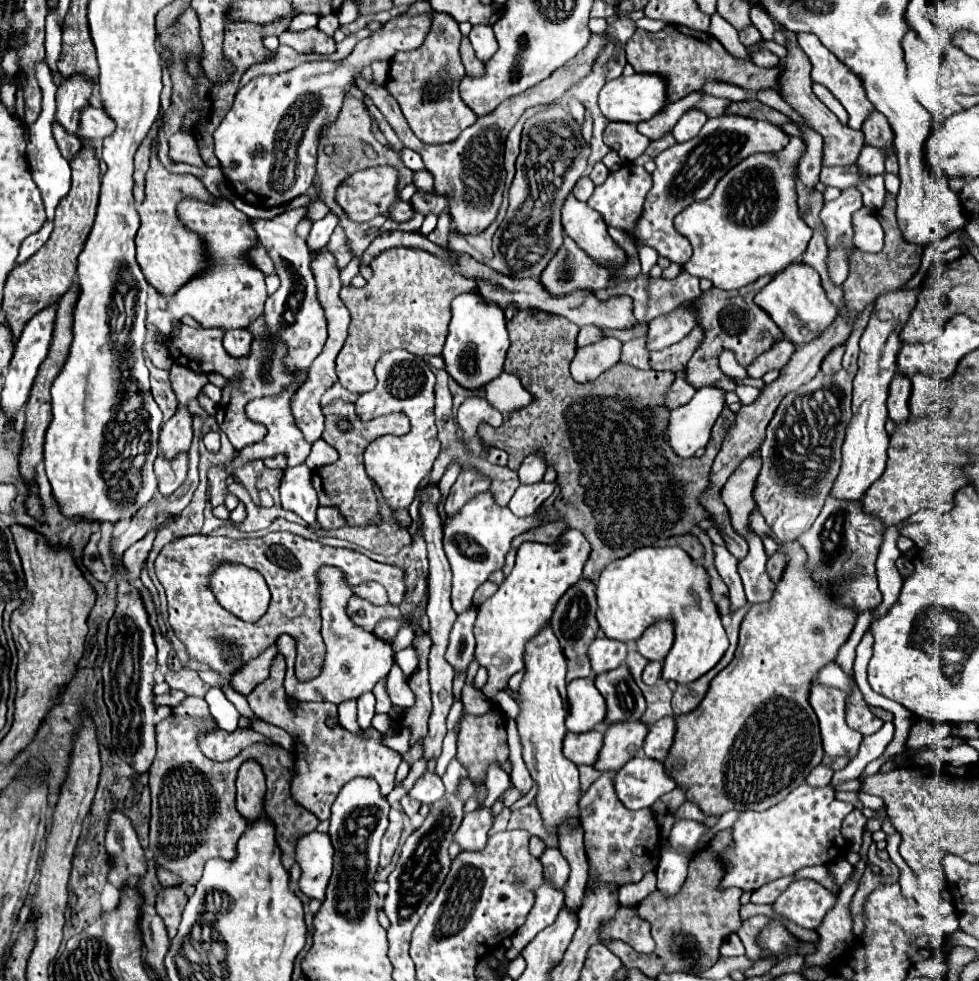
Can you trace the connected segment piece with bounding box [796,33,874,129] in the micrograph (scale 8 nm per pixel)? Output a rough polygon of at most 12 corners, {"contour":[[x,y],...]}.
{"contour":[[796,33],[824,85],[860,129],[874,111],[860,79],[816,39]]}

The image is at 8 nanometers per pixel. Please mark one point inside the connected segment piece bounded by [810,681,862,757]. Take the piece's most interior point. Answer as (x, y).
(839, 740)

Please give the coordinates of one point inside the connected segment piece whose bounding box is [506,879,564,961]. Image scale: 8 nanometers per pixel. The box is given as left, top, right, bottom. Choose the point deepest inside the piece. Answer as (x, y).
(549, 900)

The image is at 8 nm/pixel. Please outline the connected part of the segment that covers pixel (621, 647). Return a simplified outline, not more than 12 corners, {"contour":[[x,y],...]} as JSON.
{"contour":[[596,637],[588,649],[592,671],[624,663],[624,641]]}

